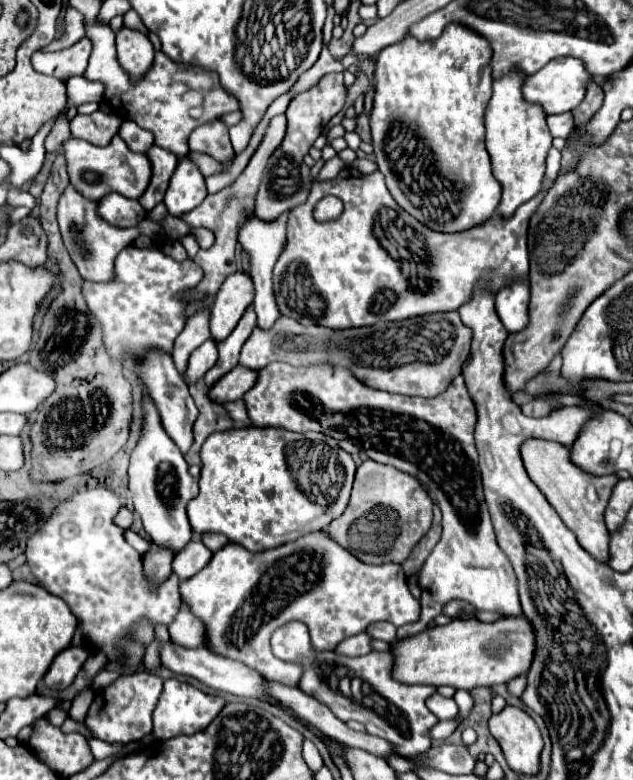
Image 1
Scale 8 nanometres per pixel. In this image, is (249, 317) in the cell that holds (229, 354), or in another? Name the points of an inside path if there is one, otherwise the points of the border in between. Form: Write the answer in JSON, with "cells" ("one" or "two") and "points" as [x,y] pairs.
{"cells":"one","points":[[238,336]]}

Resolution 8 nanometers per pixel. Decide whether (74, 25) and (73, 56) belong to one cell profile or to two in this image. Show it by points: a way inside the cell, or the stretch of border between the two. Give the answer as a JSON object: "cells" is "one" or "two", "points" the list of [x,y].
{"cells":"two","points":[[40,50],[41,52],[61,51],[72,47],[72,45],[78,43],[85,36]]}

